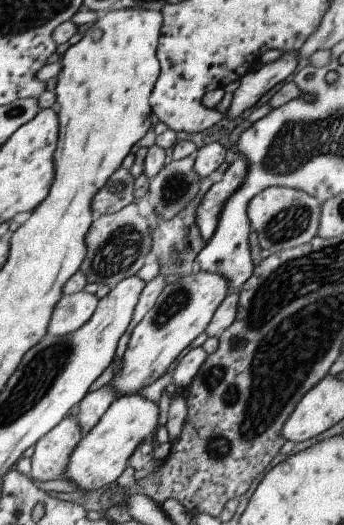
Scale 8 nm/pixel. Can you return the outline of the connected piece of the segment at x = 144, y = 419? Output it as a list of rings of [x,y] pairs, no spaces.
[[[138,393],[117,398],[100,417],[98,424],[80,437],[70,453],[61,478],[76,484],[78,490],[97,490],[114,483],[122,474],[132,452],[157,430],[158,402],[147,400]]]

